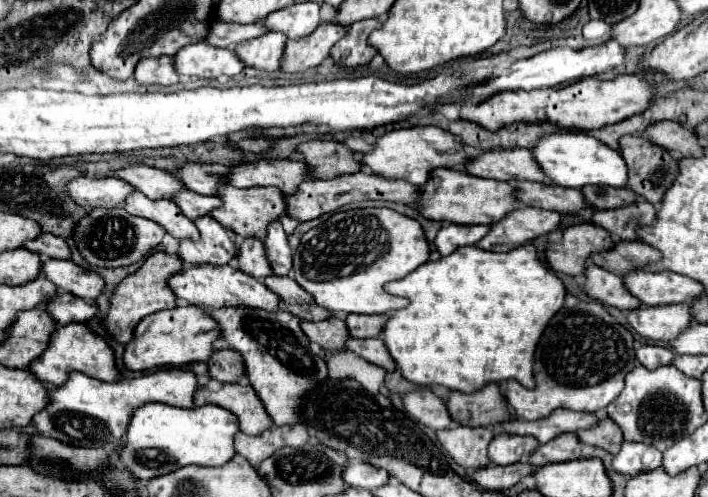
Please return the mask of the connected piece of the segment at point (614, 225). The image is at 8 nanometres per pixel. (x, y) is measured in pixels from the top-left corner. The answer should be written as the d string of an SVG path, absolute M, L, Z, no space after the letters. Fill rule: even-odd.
M638 200L632 206L616 208L616 210L596 210L592 222L602 226L616 240L634 240L636 228L644 224L652 224L656 218L656 210L650 202Z

